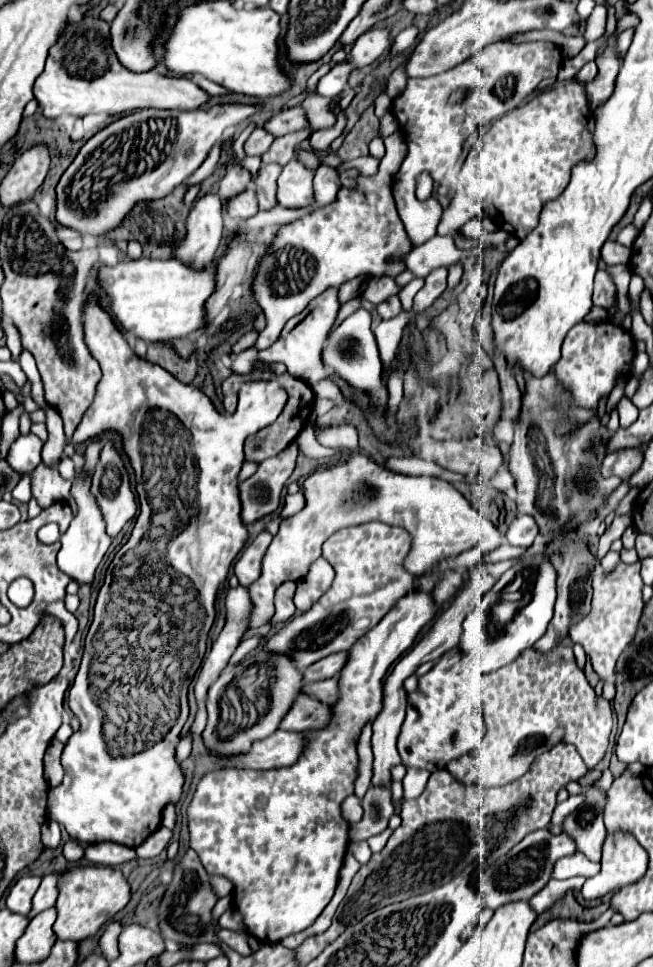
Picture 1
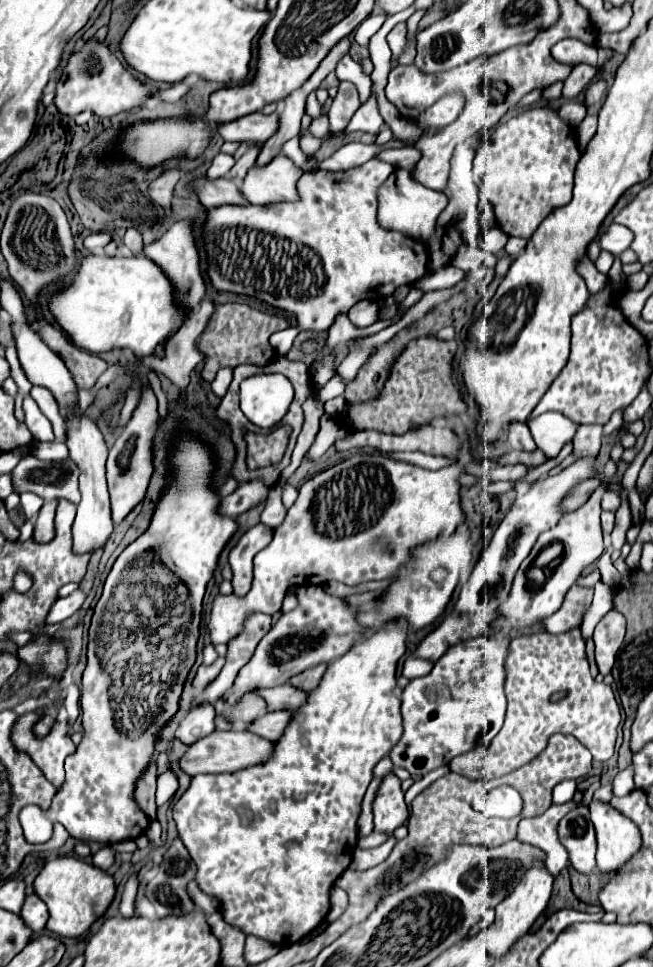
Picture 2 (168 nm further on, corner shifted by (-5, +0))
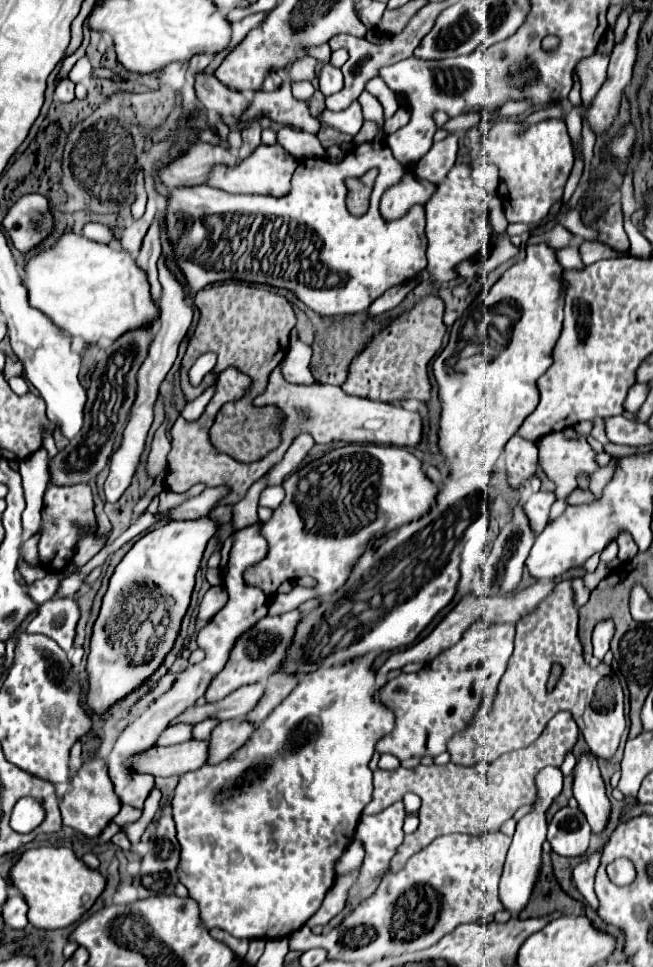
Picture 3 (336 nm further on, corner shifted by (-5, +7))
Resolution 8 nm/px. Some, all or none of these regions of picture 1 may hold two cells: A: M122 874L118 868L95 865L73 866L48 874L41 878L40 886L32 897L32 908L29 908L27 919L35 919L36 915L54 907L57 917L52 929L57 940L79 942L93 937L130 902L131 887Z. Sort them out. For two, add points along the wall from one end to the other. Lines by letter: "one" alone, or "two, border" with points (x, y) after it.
A: two, border (61, 872), (56, 884), (56, 898), (53, 906)

